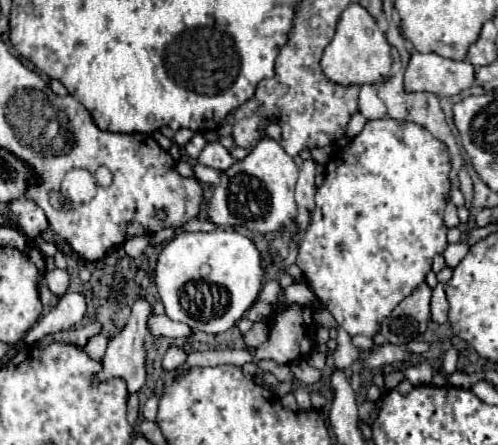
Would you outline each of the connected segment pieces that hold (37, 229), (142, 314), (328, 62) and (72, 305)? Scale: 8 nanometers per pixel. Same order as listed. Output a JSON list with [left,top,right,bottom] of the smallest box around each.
[[10,198,48,238],[92,298,150,392],[320,4,392,84],[24,292,86,344]]

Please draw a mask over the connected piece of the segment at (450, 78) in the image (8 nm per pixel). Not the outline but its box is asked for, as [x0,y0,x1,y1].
[404,52,472,98]

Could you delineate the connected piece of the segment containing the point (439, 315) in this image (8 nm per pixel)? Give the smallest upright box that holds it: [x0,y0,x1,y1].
[430,282,448,324]

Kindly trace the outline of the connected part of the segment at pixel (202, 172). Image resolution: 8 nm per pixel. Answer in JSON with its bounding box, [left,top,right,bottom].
[194,164,222,184]

